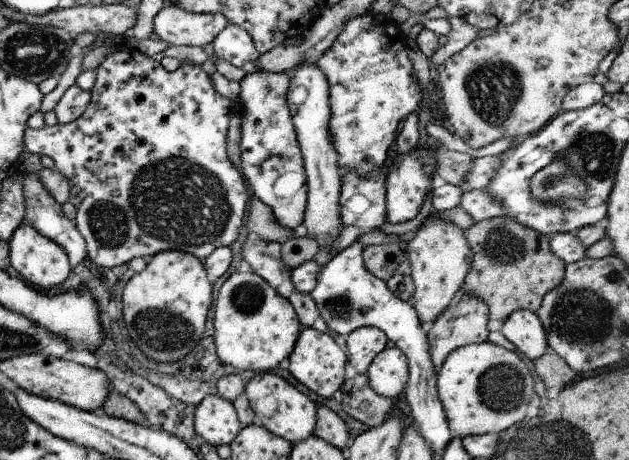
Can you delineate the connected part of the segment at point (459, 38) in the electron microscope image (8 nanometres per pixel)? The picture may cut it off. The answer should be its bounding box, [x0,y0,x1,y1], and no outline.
[429,18,478,67]

